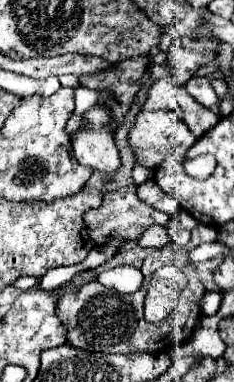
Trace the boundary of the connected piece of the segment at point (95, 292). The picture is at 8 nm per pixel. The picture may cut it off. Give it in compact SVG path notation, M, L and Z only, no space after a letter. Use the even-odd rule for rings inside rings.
M198 223L191 230L191 240L186 246L180 247L174 241L170 241L164 249L152 251L152 255L146 259L150 263L144 261L144 265L142 265L144 285L136 293L122 295L122 293L102 287L98 281L90 281L76 289L70 287L70 291L64 291L56 301L56 313L64 321L64 327L68 329L68 343L78 349L100 351L100 353L134 353L134 351L156 353L156 351L170 351L170 347L176 347L178 343L186 343L184 339L188 339L192 335L194 327L198 327L198 321L202 315L198 303L200 303L200 295L206 291L198 279L198 273L192 269L188 251L206 242L215 241L217 229L215 231L214 228L216 227L212 227L212 225ZM158 259L162 259L162 263L152 263ZM162 265L170 265L170 311L174 310L166 319L160 321L160 325L156 325L156 323L146 323L144 313L142 313L142 299L146 295L146 289L148 289L148 283L150 283L154 271L160 269ZM174 265L182 265L184 271ZM186 277L188 277L188 285L186 285Z

